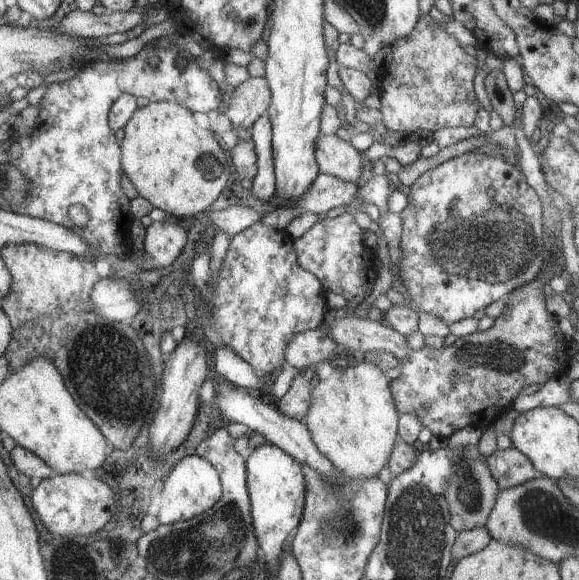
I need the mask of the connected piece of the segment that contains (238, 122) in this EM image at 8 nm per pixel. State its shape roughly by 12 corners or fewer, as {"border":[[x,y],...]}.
{"border":[[265,77],[234,89],[225,113],[250,131],[271,104]]}

